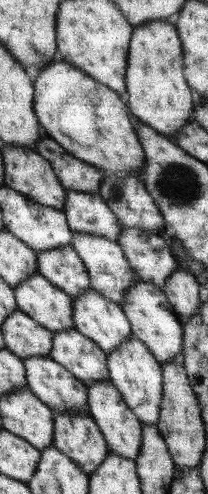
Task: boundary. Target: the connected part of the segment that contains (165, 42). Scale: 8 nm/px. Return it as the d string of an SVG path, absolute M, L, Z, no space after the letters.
M154 20L150 24L142 24L134 28L128 43L126 56L125 91L128 93L127 108L138 122L150 127L159 135L174 138L175 134L191 120L192 98L190 88L184 82L184 56L182 55L181 44L176 30L160 20Z

